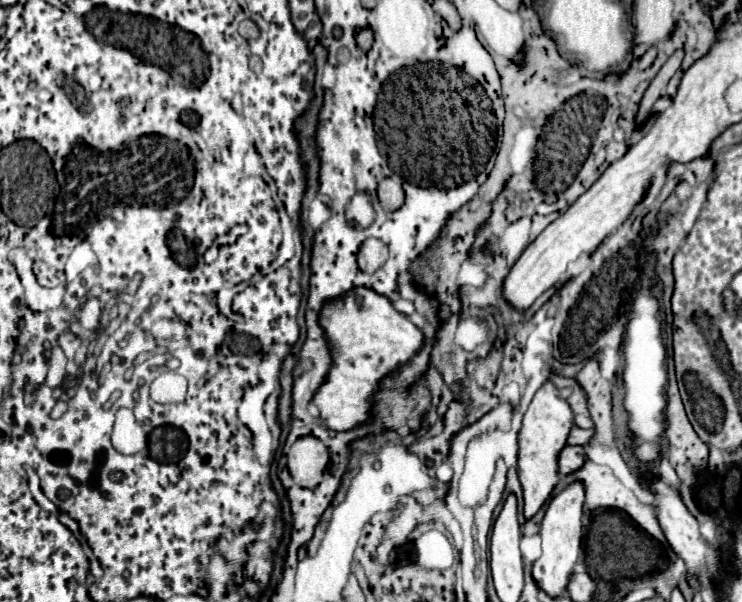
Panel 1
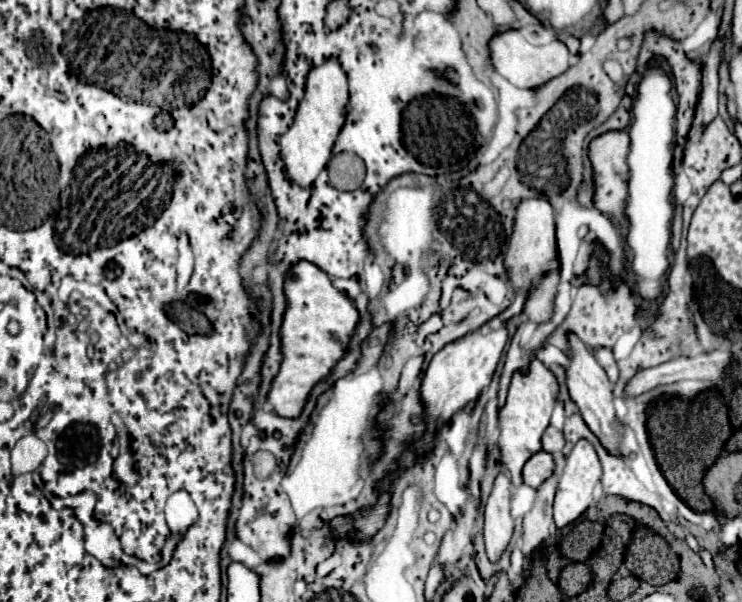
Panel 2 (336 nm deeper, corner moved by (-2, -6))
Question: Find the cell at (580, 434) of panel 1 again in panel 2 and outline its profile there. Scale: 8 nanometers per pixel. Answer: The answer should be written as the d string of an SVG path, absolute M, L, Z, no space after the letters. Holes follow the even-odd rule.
M548 426L546 434L542 436L542 450L550 452L550 454L556 454L564 448L564 444L566 444L566 438L564 438L562 430L558 430L554 426Z

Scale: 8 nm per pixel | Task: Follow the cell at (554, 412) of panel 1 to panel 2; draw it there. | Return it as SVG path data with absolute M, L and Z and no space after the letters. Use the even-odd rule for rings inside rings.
M538 358L530 362L528 376L514 374L510 390L508 390L506 406L498 412L498 426L500 426L498 442L502 450L502 460L516 486L522 484L524 464L530 460L532 454L542 450L542 434L550 424L550 416L552 416L556 400L558 400L558 380Z

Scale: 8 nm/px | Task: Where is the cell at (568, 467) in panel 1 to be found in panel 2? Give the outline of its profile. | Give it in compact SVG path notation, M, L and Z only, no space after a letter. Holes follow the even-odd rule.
M540 450L538 454L534 454L534 458L530 458L530 462L526 462L524 466L524 484L538 488L540 484L544 484L556 470L556 462L554 456L550 452Z

